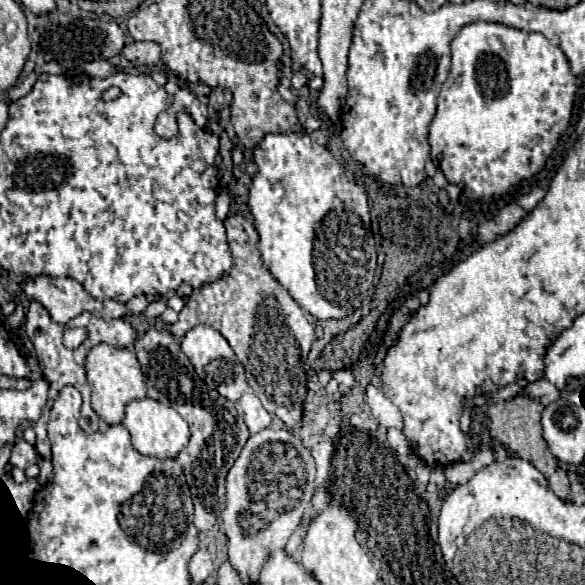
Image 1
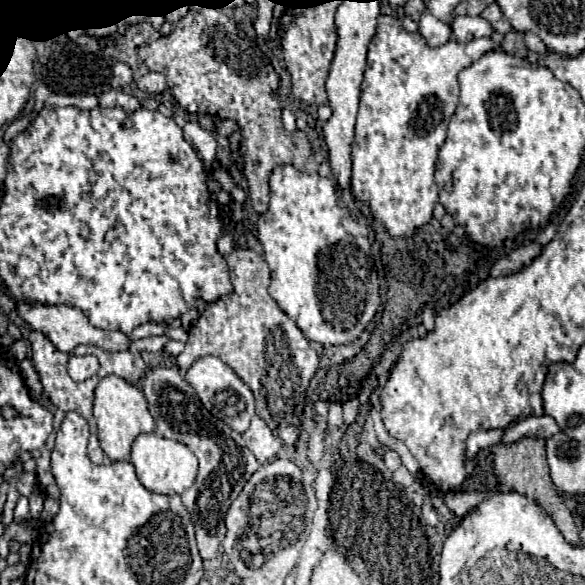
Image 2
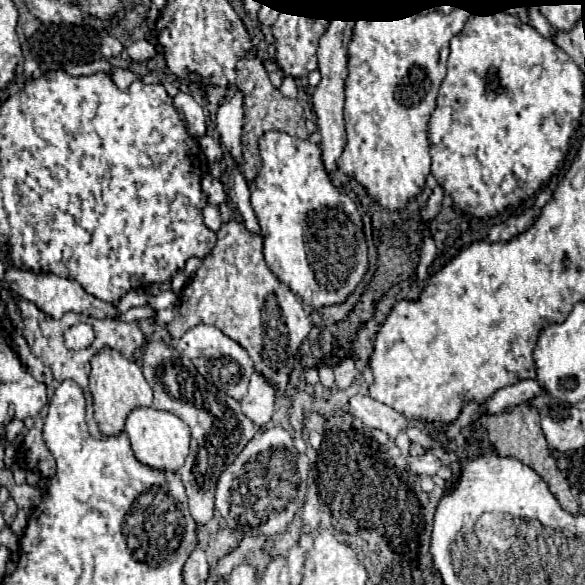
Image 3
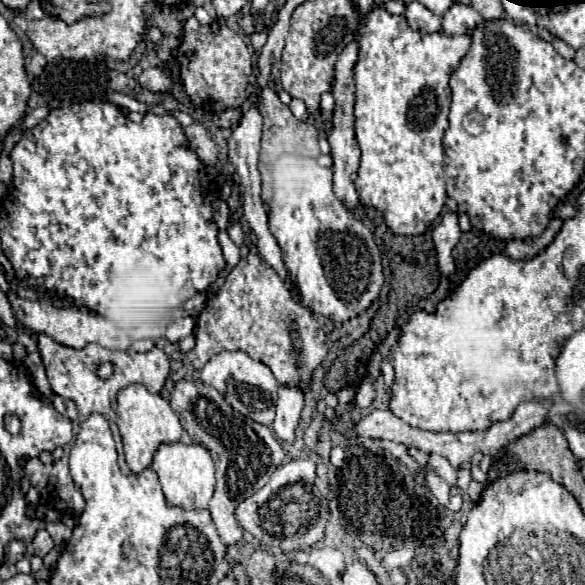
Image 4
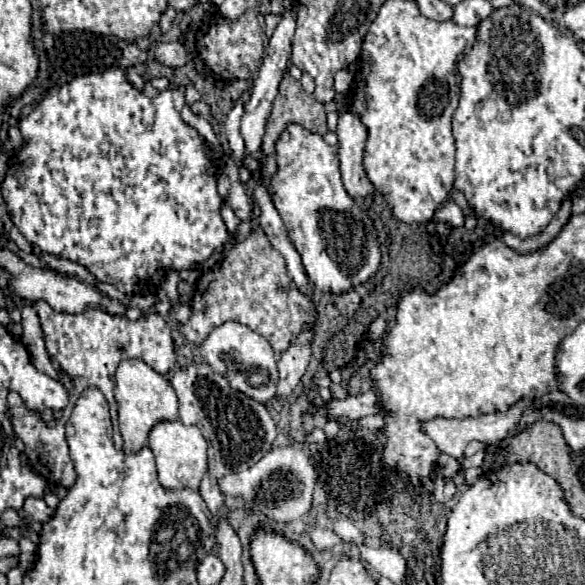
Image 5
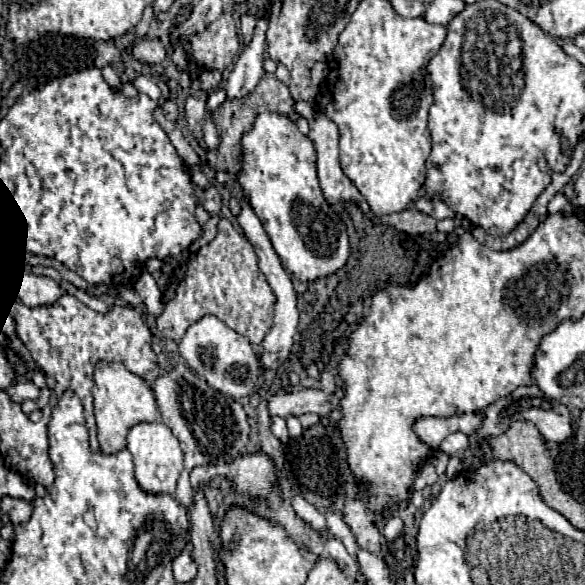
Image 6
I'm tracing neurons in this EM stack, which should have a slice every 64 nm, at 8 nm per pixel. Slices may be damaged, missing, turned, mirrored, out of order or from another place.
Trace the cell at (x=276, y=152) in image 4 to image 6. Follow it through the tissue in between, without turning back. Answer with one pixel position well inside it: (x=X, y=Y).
(x=234, y=119)

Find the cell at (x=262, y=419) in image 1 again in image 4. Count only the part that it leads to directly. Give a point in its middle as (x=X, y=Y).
(x=291, y=400)

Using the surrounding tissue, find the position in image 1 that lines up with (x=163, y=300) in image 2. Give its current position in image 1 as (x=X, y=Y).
(x=156, y=268)

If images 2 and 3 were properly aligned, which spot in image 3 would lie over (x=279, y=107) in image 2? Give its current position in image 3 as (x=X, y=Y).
(x=270, y=74)

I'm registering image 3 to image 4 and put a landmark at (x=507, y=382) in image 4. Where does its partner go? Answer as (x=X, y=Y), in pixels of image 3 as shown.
(x=482, y=366)

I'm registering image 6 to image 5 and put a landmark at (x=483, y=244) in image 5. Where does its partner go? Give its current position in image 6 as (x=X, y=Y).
(x=459, y=239)

